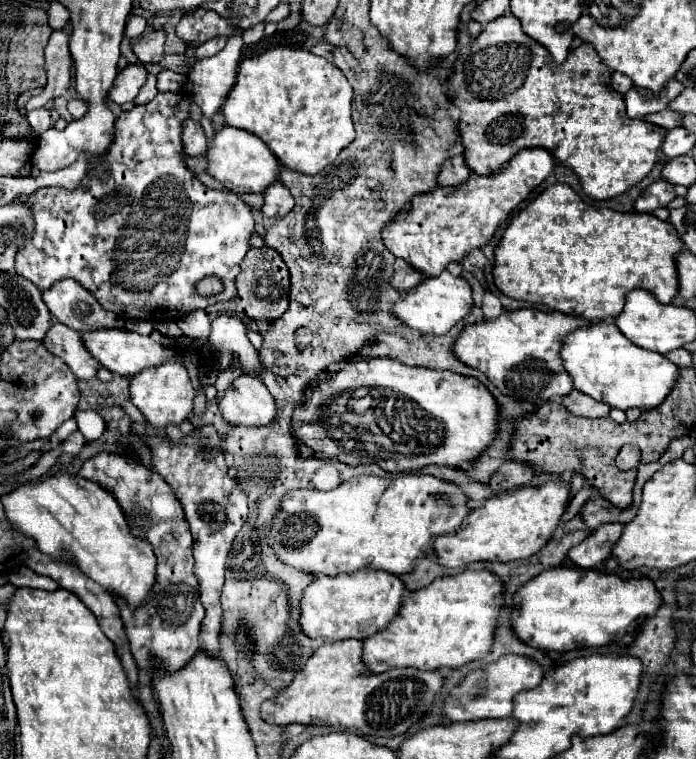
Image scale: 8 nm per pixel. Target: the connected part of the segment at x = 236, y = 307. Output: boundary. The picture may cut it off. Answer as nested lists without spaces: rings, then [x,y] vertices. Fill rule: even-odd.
[[[268,246],[262,248],[250,248],[246,258],[242,260],[242,270],[236,278],[236,298],[230,302],[222,302],[216,308],[220,310],[228,310],[236,312],[236,314],[244,314],[252,320],[276,320],[280,318],[286,308],[288,308],[288,292],[290,292],[290,276],[288,276],[288,268],[284,264],[284,260],[280,258],[280,254]]]

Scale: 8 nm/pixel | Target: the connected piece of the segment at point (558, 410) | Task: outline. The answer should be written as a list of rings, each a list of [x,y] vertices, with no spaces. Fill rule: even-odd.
[[[542,402],[536,404],[536,410],[522,416],[522,420],[514,420],[514,438],[510,442],[510,452],[514,462],[532,464],[536,472],[548,472],[548,474],[562,474],[566,470],[580,472],[586,476],[588,484],[600,492],[604,500],[614,504],[616,508],[626,508],[632,502],[632,486],[636,480],[636,468],[622,472],[616,466],[616,454],[618,450],[632,442],[638,444],[642,450],[642,462],[656,462],[668,448],[670,440],[680,436],[680,432],[646,432],[640,428],[640,424],[624,422],[616,424],[610,418],[580,418],[572,416],[562,408],[562,404],[556,402]]]

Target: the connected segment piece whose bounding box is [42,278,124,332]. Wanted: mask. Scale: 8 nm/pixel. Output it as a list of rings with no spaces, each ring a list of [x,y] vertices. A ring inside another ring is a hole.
[[[60,280],[42,292],[42,300],[52,316],[78,332],[94,332],[106,328],[122,328],[124,320],[104,310],[98,300],[76,280]]]

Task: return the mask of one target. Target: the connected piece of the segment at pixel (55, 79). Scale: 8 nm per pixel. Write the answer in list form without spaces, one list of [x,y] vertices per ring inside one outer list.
[[[63,30],[54,31],[44,49],[45,71],[48,82],[40,96],[30,98],[26,110],[42,108],[50,100],[64,96],[72,86],[72,56],[70,56],[69,35]]]

